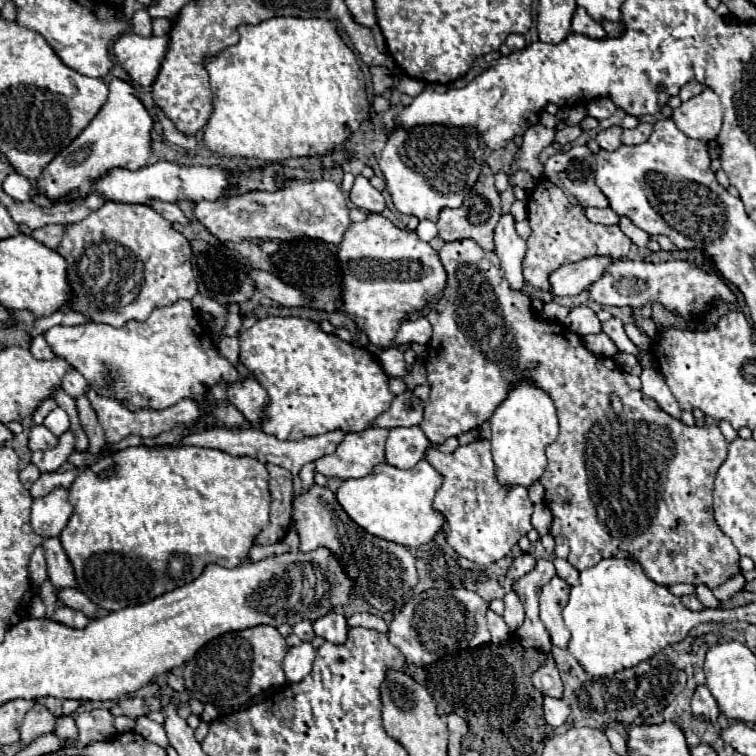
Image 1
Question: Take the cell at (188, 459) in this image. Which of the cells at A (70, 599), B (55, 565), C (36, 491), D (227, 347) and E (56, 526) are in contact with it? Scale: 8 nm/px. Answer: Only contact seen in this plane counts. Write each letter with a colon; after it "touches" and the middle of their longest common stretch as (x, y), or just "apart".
A: touches (89, 598)
B: touches (70, 561)
C: touches (77, 477)
D: apart
E: touches (71, 514)

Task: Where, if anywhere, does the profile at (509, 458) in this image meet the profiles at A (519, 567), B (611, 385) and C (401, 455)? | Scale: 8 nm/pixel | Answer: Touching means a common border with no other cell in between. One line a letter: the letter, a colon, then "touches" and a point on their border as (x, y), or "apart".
A: apart
B: touches (555, 409)
C: apart

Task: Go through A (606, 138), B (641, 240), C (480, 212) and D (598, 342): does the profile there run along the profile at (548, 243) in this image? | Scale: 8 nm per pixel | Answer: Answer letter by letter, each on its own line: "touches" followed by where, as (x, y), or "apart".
A: apart
B: touches (626, 235)
C: apart
D: apart

